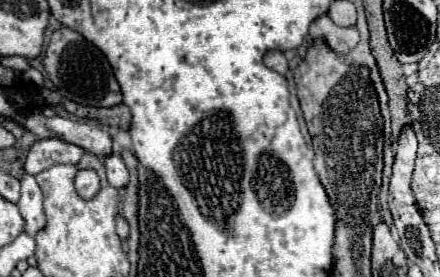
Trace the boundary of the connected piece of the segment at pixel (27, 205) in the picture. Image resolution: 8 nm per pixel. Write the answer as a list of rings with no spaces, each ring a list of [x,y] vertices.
[[[25,174],[21,180],[21,200],[17,202],[17,208],[25,220],[25,232],[29,236],[35,236],[47,226],[47,218],[43,212],[43,192],[33,176]]]

